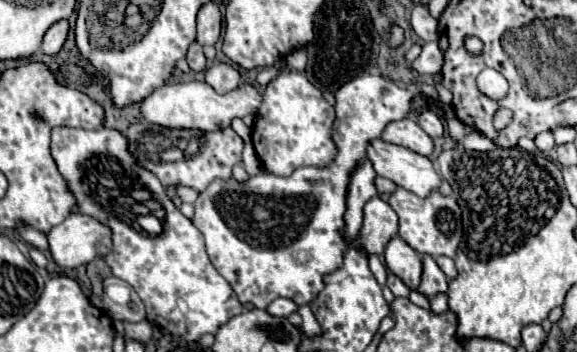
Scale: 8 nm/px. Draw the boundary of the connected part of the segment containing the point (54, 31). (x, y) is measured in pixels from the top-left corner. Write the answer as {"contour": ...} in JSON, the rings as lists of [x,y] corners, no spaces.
{"contour":[[[67,20],[55,22],[55,24],[47,30],[47,34],[45,34],[43,44],[41,44],[41,50],[43,50],[45,54],[57,54],[57,52],[63,48],[63,44],[65,44],[67,34],[69,34],[69,22],[67,22]]]}

